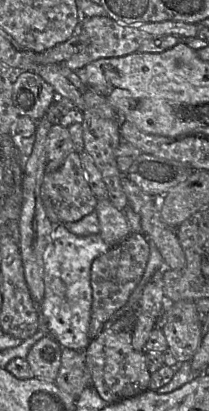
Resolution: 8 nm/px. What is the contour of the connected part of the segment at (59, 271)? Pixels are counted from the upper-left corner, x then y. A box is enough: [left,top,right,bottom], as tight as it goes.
[41,223,110,351]

